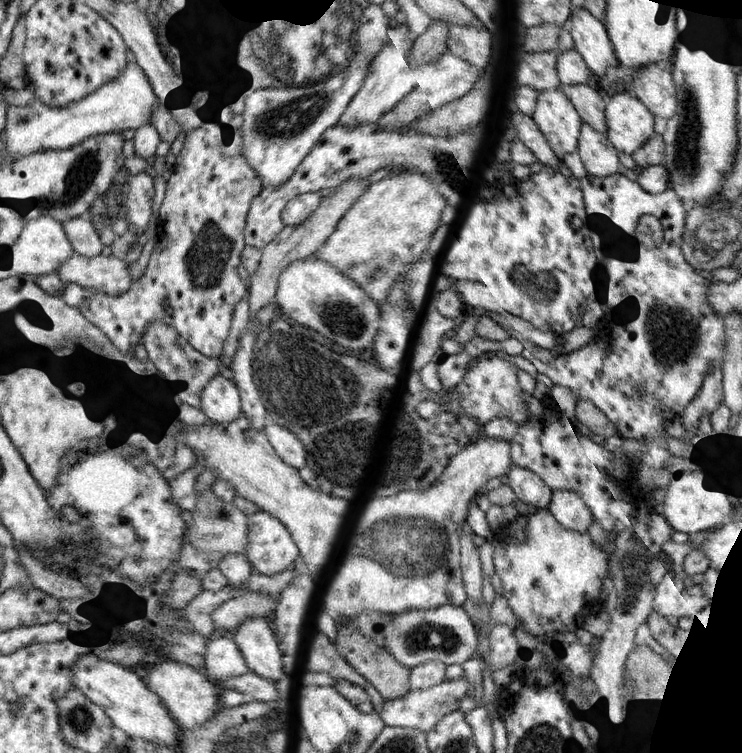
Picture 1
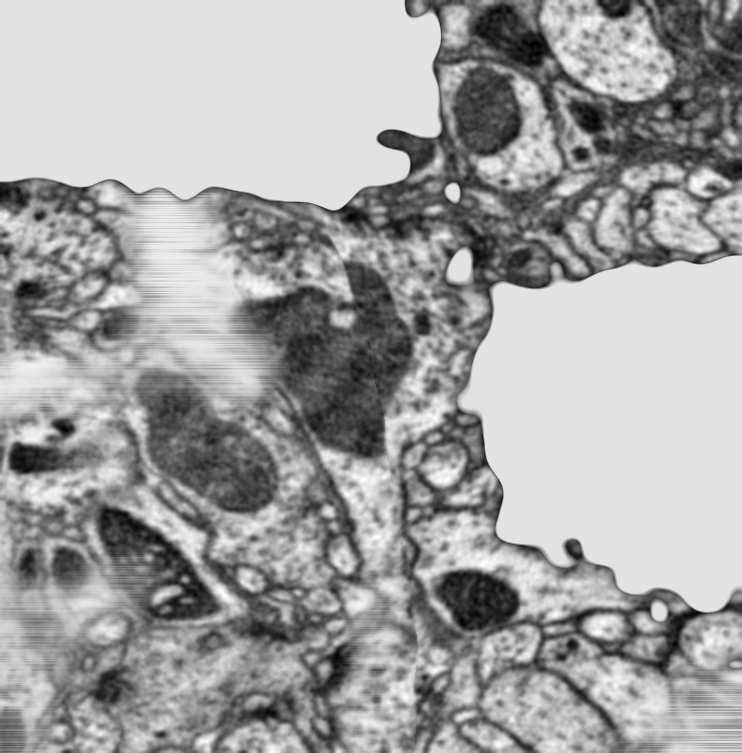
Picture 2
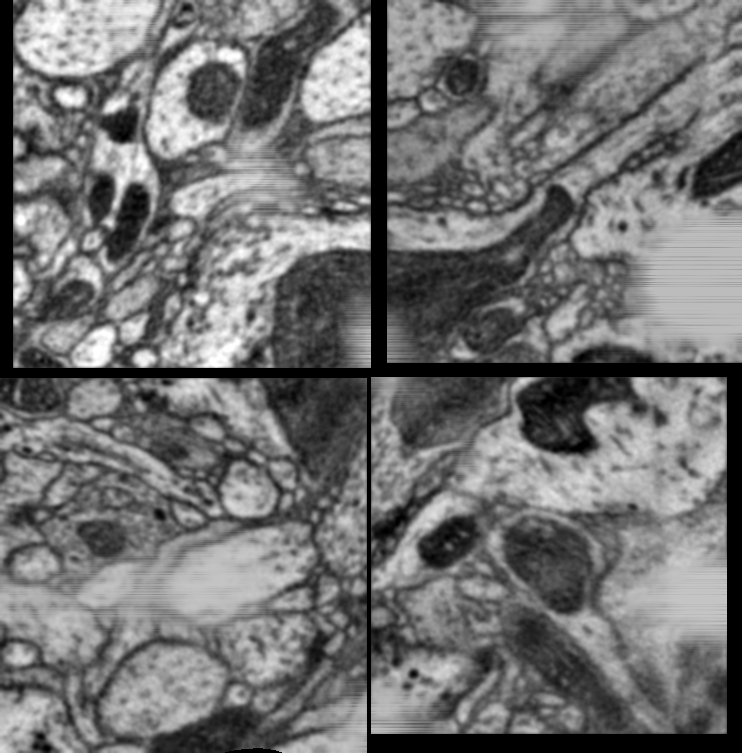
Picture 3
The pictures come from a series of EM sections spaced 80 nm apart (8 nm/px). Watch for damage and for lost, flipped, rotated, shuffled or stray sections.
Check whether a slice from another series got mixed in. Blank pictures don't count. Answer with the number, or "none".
1

